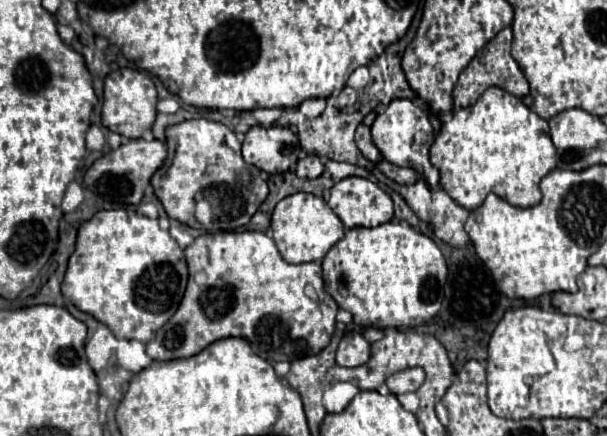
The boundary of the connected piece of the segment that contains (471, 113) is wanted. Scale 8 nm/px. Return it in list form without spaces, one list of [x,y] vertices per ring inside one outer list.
[[[491,86],[481,98],[443,122],[431,144],[431,164],[441,174],[441,188],[463,208],[479,208],[489,192],[513,206],[531,208],[539,204],[539,182],[557,166],[549,124],[529,110],[517,96]]]

